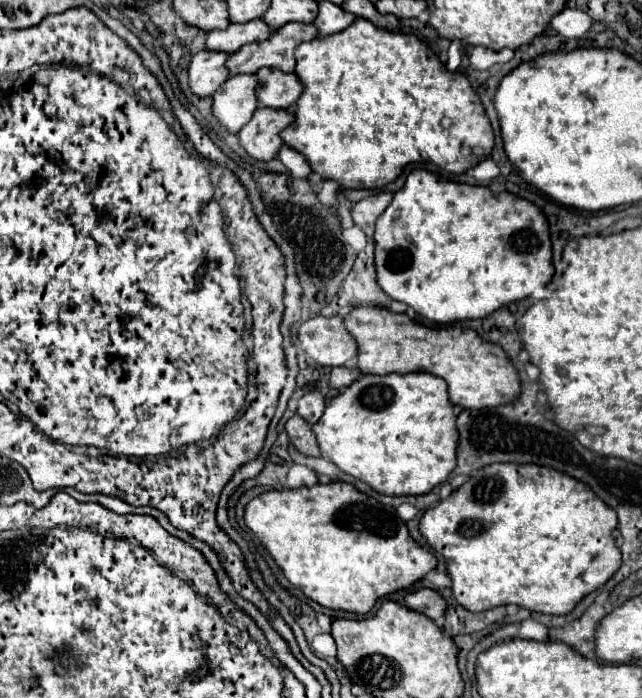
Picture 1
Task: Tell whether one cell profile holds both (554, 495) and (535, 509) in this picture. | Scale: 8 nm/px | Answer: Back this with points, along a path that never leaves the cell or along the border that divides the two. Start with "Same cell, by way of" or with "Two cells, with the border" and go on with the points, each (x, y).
Same cell, by way of (529, 504)

